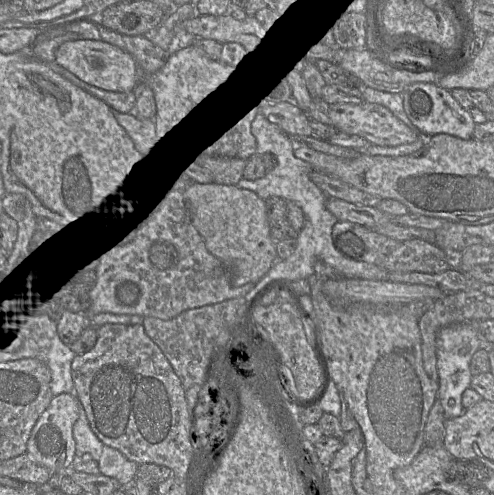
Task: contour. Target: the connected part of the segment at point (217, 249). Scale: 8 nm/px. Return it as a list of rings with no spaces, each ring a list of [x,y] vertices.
[[[192,183],[183,190],[183,196],[193,226],[203,238],[207,250],[227,268],[234,286],[257,283],[265,276],[277,258],[265,200],[249,189],[216,183]]]

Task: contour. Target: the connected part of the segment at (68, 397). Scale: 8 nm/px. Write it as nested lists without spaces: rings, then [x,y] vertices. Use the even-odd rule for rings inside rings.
[[[75,393],[53,396],[47,409],[39,416],[27,441],[26,453],[48,470],[59,470],[72,464],[75,456],[73,425],[79,417],[79,400]]]

